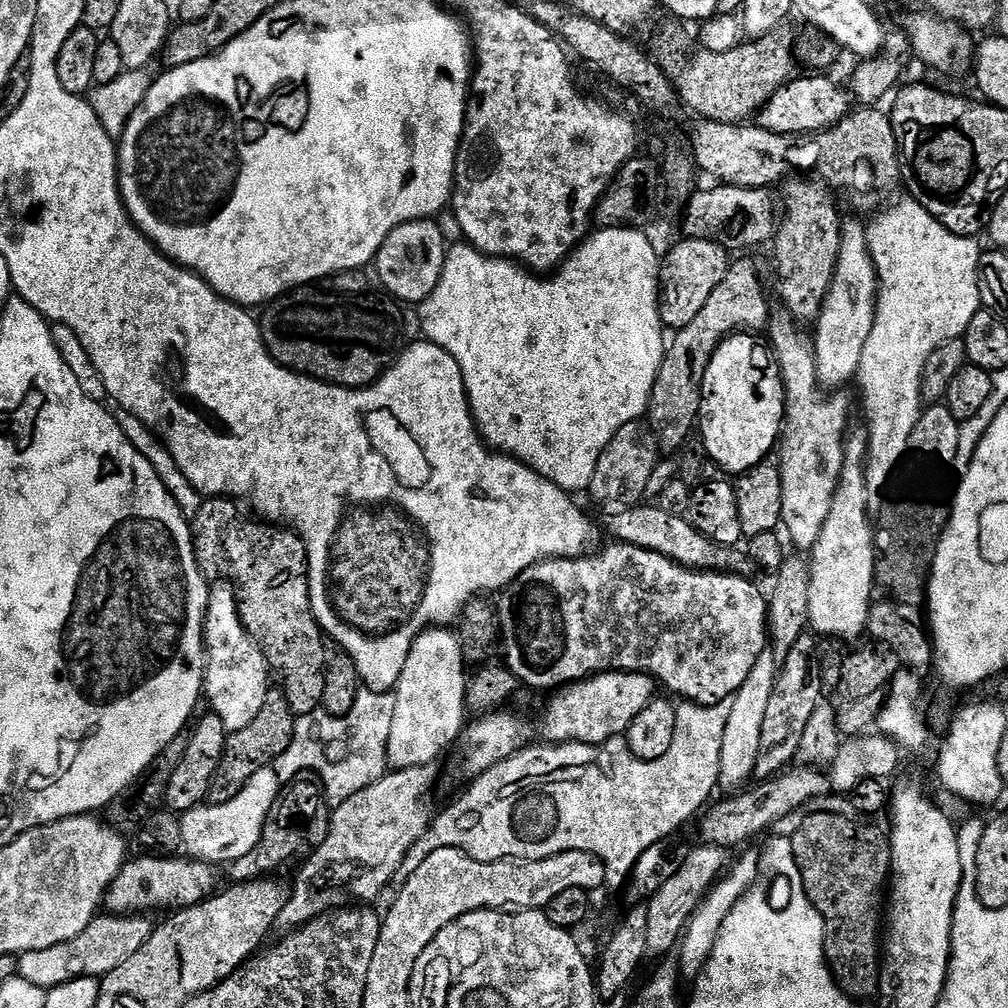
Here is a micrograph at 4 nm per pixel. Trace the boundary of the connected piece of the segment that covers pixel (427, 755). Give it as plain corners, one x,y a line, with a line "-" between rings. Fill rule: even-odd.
430,626
416,636
396,683
393,721
388,724
388,760
393,769
437,761
447,744
461,739
466,727
466,657
460,638
444,626

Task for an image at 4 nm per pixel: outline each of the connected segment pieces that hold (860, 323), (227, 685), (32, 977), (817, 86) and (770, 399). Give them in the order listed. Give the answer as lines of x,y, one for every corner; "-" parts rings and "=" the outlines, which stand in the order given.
848,219
841,225
838,262
831,284
816,318
816,336
813,339
816,360
817,383
826,390
838,390
860,368
862,350
873,330
876,317
876,293
878,281
876,268
868,250
865,225
=
219,582
212,588
208,596
208,612
204,617
204,647
206,649
206,667
204,669
204,690
207,706
222,720
228,734
242,730
258,716
258,710
267,704
270,699
268,680
270,669
264,660
260,647
253,642
244,624
240,620
240,605
236,603
236,592
231,583
=
144,914
97,915
77,937
70,938
60,945
50,946
49,949
34,950
21,955
18,960
19,971
23,979
34,982
34,986
45,990
57,988
83,976
103,978
110,970
122,966
126,958
134,958
134,954
142,950
142,946
151,938
154,931
154,924
148,920
151,919
=
804,74
793,78
783,85
764,104
758,113
760,127
774,134
802,135
804,133
826,132
836,127
845,116
849,115
850,96
842,87
839,88
832,80
827,80
824,74
=
737,334
728,337
716,348
715,354
710,358
708,369
704,375
704,384
700,387
700,415
698,417
698,435
707,443
707,455
709,457
716,456
716,464
720,468
725,468
728,472
736,472
735,474
743,474
749,472
754,466
758,466
763,460
769,459
768,452
777,447
784,423
784,382
780,379
780,370
774,359
773,353
770,351
769,345
764,344
752,334

